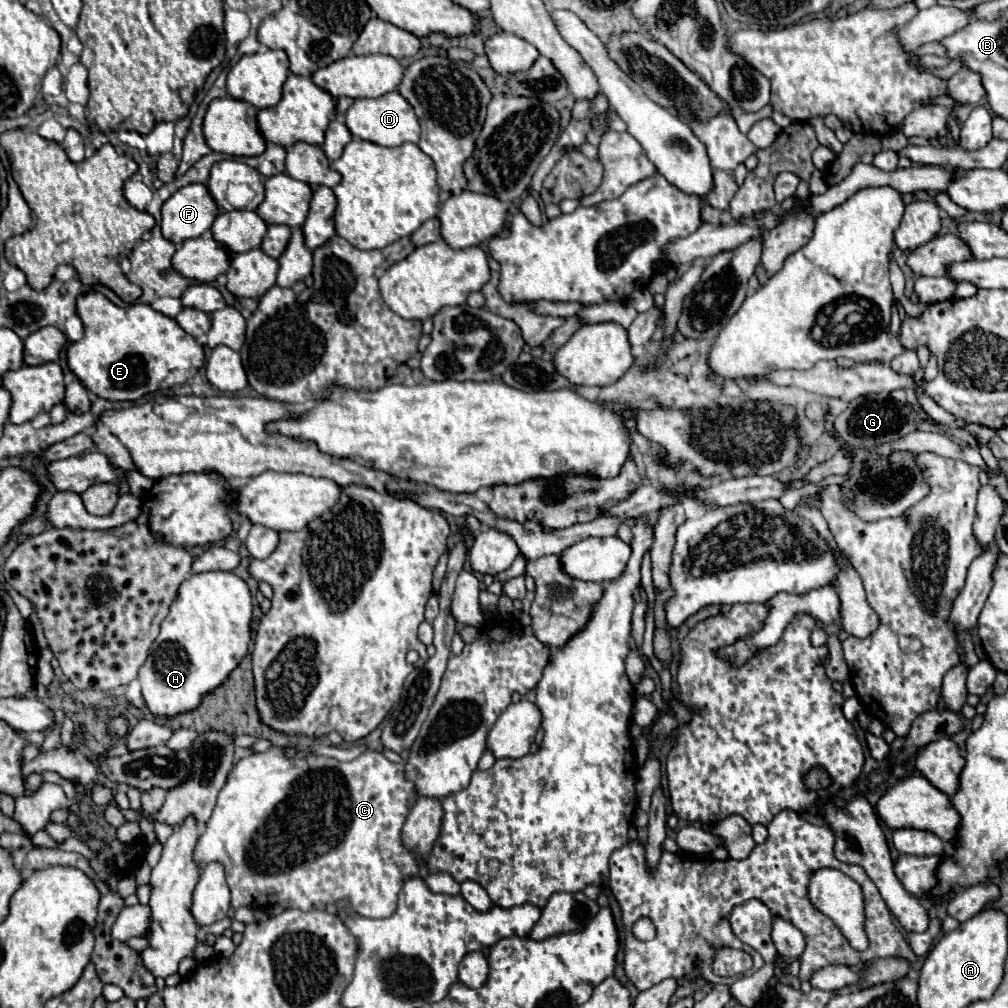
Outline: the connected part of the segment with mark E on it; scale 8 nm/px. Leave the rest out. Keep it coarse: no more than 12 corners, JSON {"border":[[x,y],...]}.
{"border":[[78,297],[68,367],[102,399],[192,379],[202,345],[150,305]]}

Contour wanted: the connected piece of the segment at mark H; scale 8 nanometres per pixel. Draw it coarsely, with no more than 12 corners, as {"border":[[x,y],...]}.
{"border":[[190,575],[138,673],[150,711],[198,707],[246,655],[238,575]]}

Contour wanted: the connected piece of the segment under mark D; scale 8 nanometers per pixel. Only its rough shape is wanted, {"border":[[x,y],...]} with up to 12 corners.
{"border":[[398,91],[356,99],[354,137],[386,147],[418,143],[414,109]]}

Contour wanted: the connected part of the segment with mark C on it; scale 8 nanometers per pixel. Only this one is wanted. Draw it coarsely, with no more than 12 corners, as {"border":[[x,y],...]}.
{"border":[[378,751],[234,765],[194,849],[232,907],[392,915],[414,783]]}

